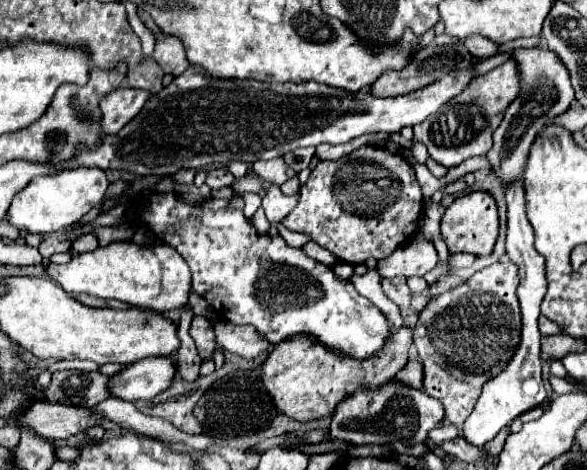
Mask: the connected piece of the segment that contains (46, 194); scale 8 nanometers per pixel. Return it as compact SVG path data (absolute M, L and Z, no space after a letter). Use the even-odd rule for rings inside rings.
M66 169L56 175L36 177L28 183L28 187L14 195L14 201L8 209L8 223L26 233L54 233L66 225L76 223L96 203L100 203L106 187L108 179L102 169Z

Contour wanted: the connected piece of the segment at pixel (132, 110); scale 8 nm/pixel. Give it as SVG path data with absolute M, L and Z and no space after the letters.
M126 87L108 93L100 101L100 109L104 113L102 119L104 133L108 135L118 133L128 121L132 121L132 117L136 117L136 113L140 113L148 97L152 97L152 93L144 93L142 89L126 89Z

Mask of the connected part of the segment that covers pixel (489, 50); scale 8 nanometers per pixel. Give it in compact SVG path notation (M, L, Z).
M480 35L466 37L462 43L472 53L474 59L488 59L488 57L492 57L492 55L498 53L498 45L492 43L492 41L488 41L486 37L480 37Z

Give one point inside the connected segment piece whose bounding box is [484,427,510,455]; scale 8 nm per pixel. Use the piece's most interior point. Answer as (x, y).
(494, 447)

